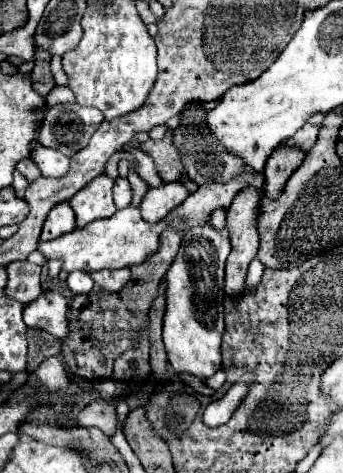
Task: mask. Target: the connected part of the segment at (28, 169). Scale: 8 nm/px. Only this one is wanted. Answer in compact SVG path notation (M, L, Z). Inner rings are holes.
M27 158L27 160L21 160L19 164L17 164L17 170L29 180L29 182L33 182L35 178L39 178L41 176L41 172L37 170L37 166L33 164L33 160L31 158Z

